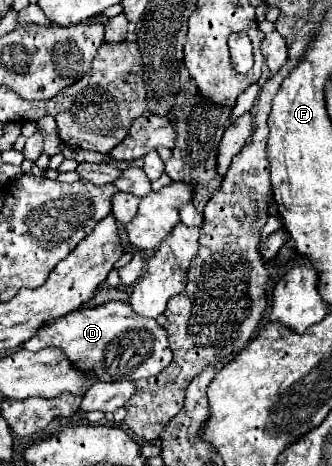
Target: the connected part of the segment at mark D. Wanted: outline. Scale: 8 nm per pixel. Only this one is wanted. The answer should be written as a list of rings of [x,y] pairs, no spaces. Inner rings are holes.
[[[108,302],[96,308],[82,308],[46,322],[28,342],[26,350],[42,350],[46,346],[56,346],[66,352],[66,356],[82,370],[92,368],[102,382],[114,380],[140,380],[158,374],[172,360],[172,350],[166,342],[166,330],[152,318],[138,316],[126,302]]]

